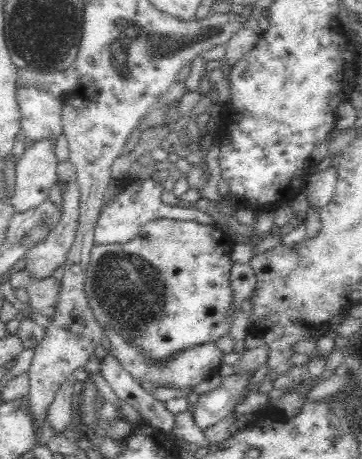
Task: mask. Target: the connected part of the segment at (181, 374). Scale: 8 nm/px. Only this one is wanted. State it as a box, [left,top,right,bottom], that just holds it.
[101,327,222,393]

